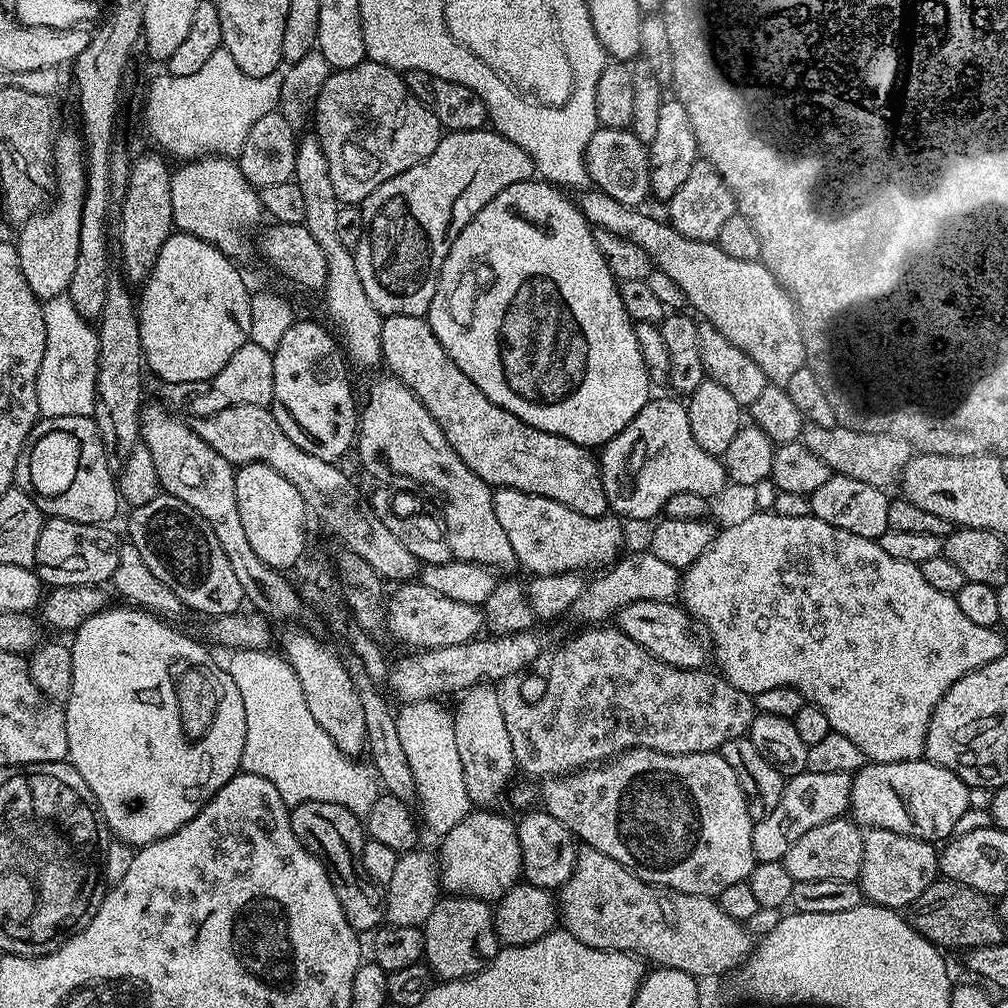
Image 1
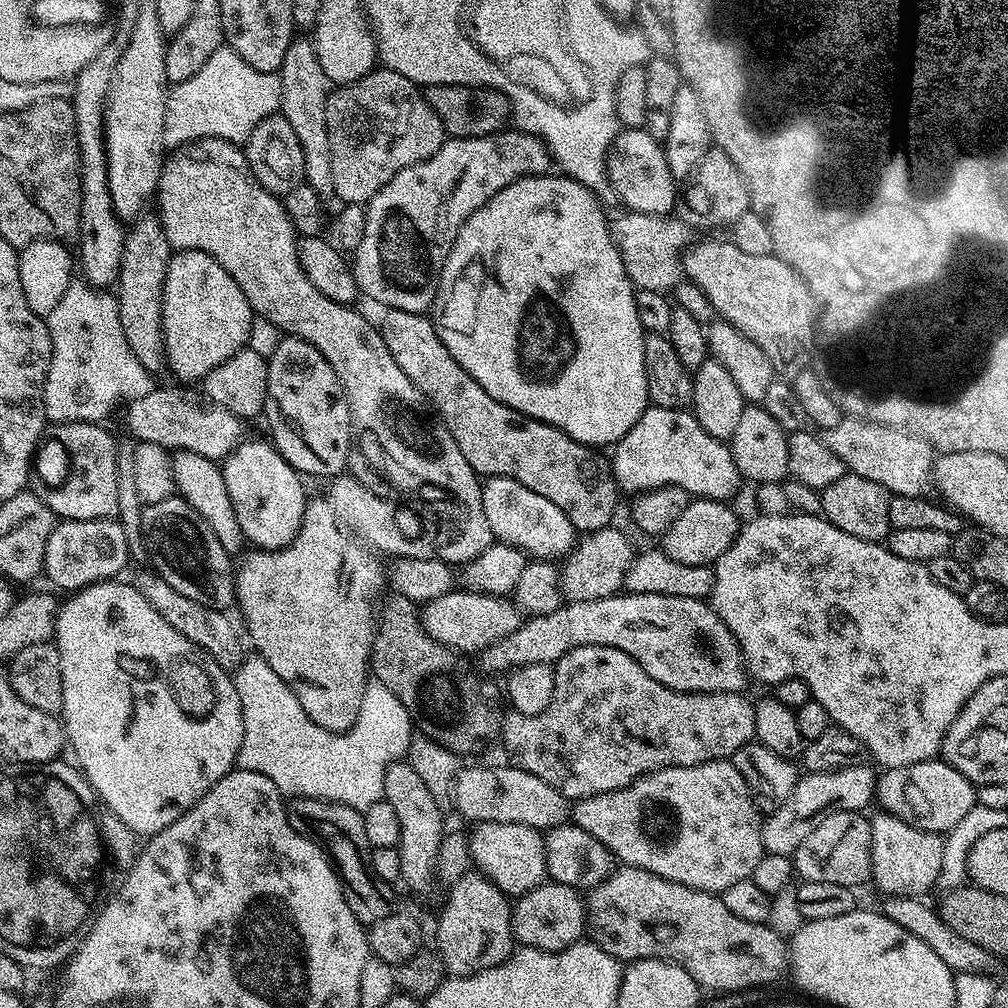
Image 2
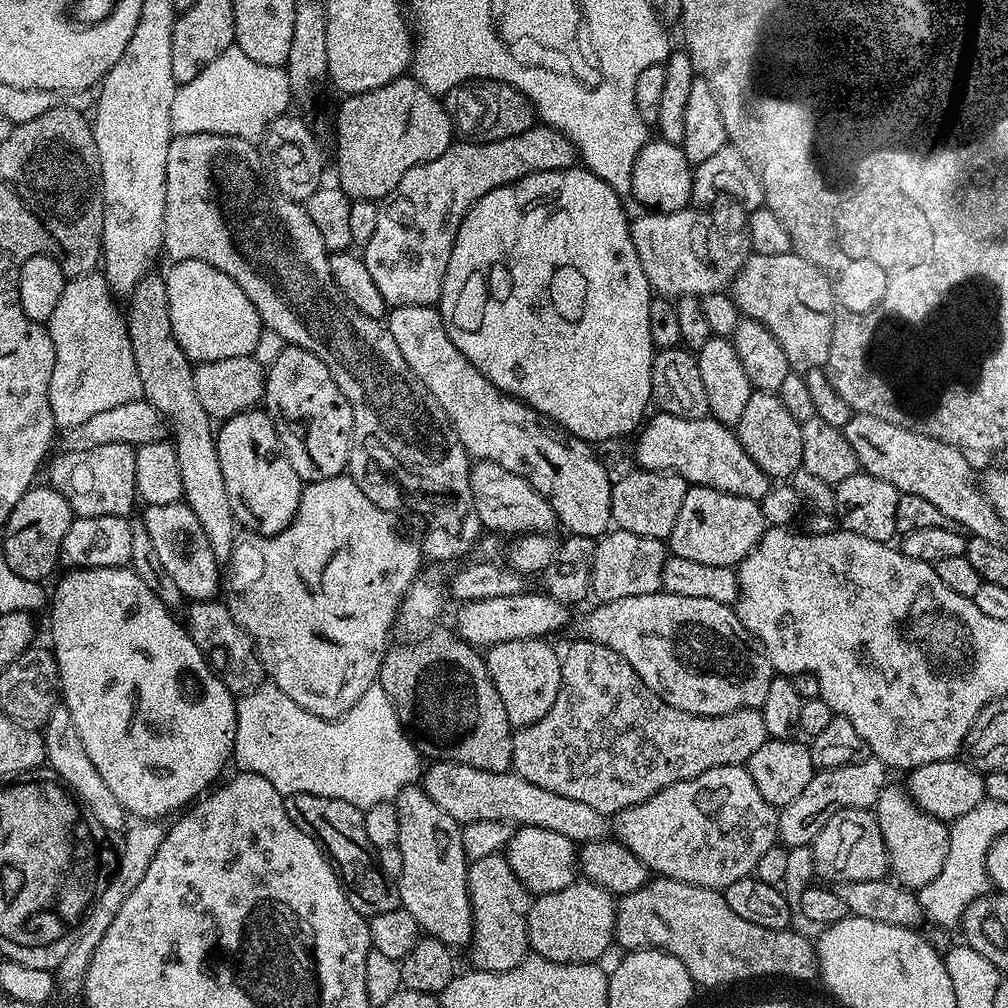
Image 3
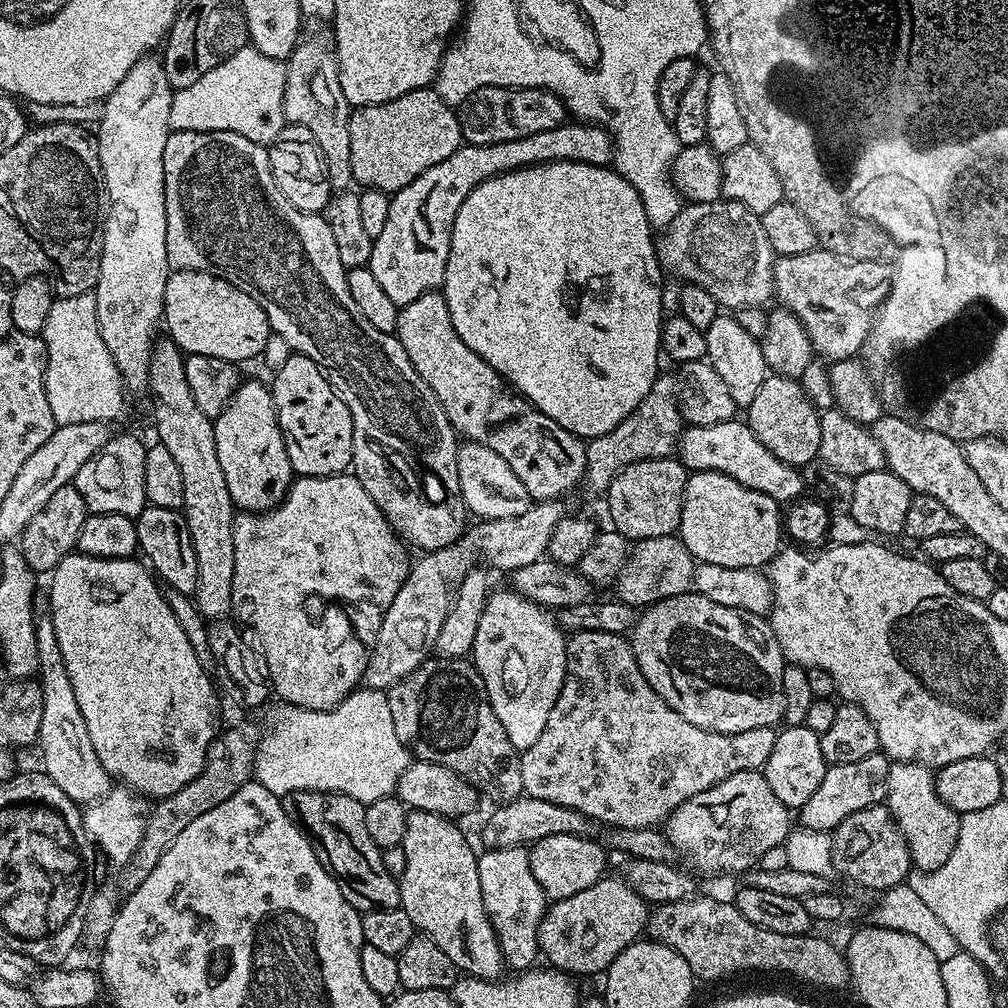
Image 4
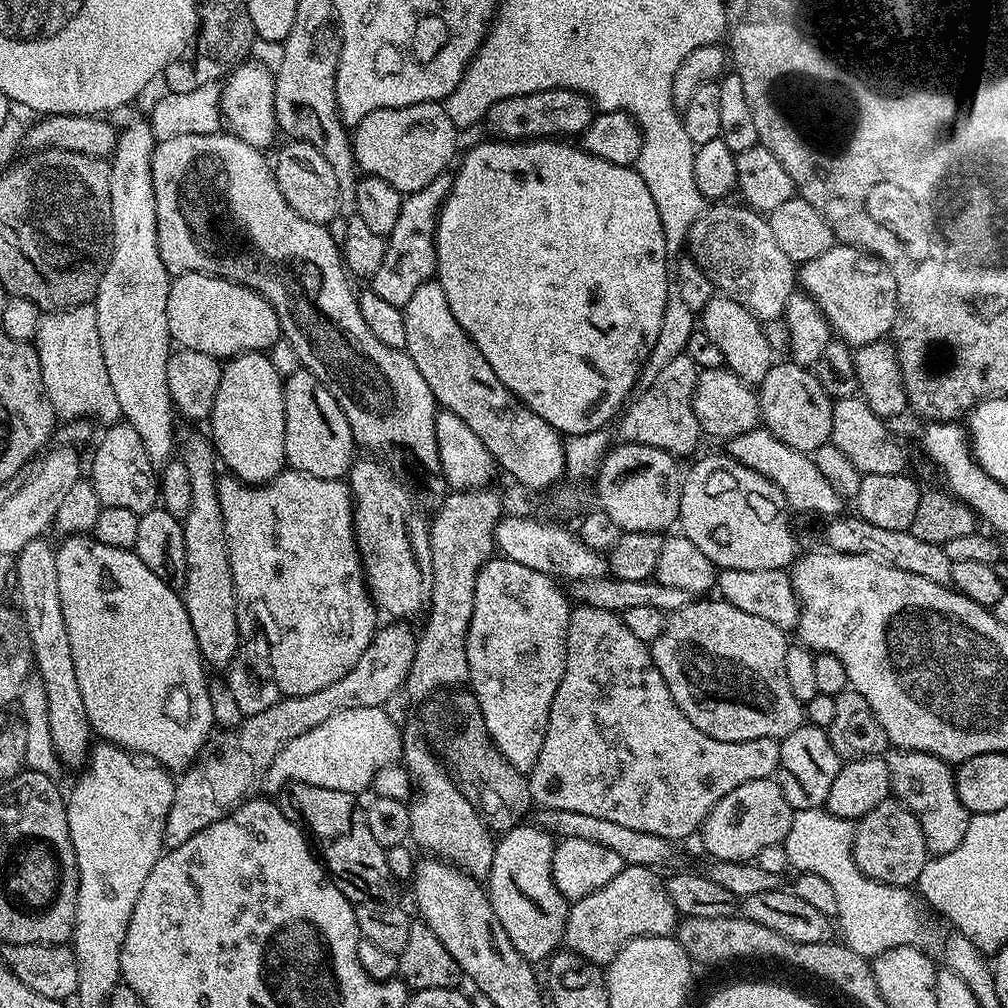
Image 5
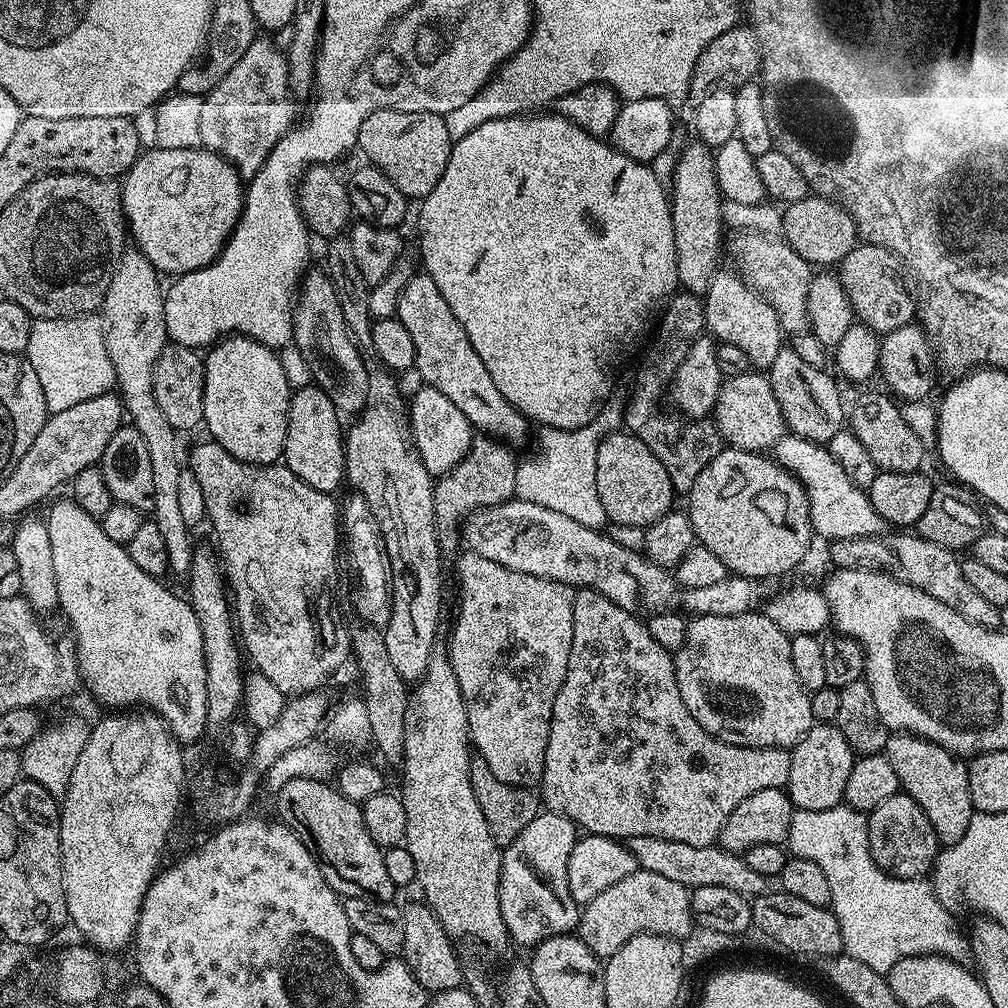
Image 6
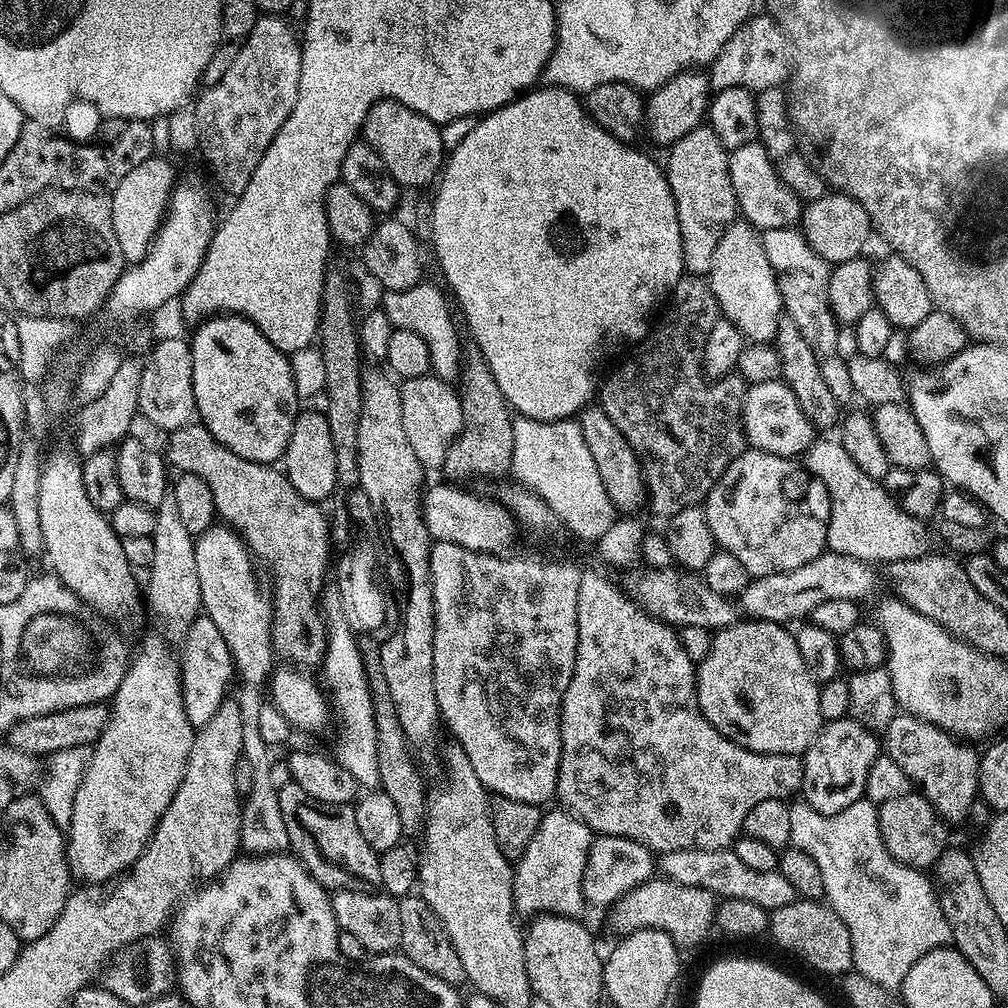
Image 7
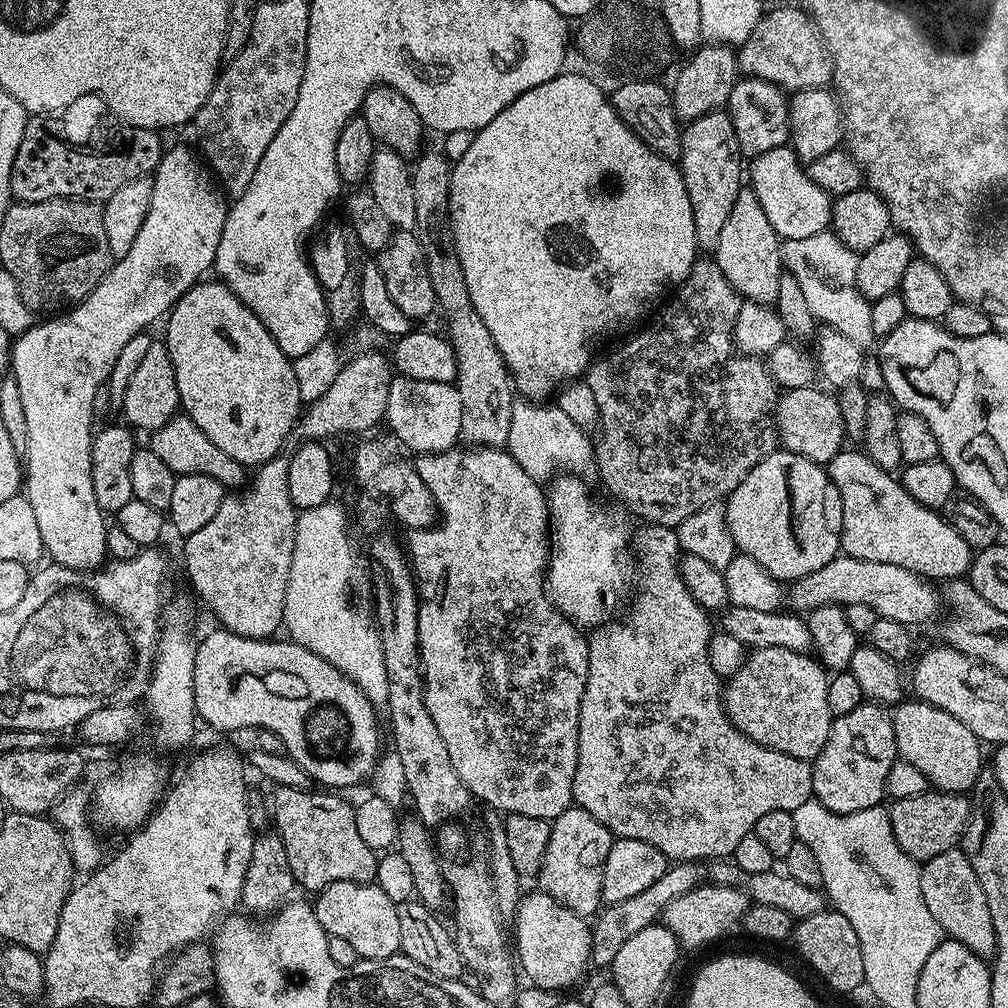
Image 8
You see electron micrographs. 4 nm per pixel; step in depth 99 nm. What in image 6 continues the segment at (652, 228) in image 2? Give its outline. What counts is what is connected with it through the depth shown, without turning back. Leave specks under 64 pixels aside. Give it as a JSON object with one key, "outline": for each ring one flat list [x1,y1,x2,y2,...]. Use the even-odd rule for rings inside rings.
{"outline":[[737,231,729,235,726,252,736,259,735,271,768,301,774,314,778,314,781,332,793,337,809,331,808,290,814,275,813,265,805,262,783,239,757,232]]}

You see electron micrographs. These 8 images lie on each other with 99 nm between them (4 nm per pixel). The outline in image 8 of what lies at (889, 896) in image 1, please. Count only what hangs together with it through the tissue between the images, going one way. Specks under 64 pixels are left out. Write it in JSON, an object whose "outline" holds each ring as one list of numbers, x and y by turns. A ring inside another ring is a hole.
{"outline":[[905,698,891,709,896,739,896,755,910,762,917,770,926,774,929,785,942,792,971,793,978,778,982,761,980,748,982,741,971,732,954,714,925,700]]}

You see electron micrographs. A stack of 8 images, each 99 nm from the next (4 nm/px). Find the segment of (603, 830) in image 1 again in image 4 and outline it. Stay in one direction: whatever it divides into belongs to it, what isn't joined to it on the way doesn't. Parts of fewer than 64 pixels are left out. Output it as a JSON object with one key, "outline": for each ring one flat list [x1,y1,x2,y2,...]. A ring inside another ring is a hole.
{"outline":[[763,771,739,772,730,774,730,778,710,786,710,790,702,790,702,794,694,794,694,798,682,802,682,806,678,806,667,818,666,835,677,853,685,856,698,871,743,874,759,865,762,854,767,854,773,846,783,844,788,839,788,833,794,828,794,820,792,824,788,816,791,816,790,809,778,802]]}

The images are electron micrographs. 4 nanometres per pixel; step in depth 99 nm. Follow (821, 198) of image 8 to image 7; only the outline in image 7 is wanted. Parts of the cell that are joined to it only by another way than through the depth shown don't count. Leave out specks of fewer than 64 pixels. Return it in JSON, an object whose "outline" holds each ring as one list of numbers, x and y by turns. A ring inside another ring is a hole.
{"outline":[[759,139,746,142,728,153,730,166,730,186,734,186,736,207,739,215,757,230,768,228,790,228,802,220,802,201,780,180,776,164,769,156,766,146]]}

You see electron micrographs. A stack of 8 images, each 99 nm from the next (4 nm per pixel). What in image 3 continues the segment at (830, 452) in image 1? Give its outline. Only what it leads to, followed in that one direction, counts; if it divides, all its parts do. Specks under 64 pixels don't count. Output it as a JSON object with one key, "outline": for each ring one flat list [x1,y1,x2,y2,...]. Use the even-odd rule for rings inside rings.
{"outline":[[861,412,851,416,842,431,863,471,874,478,882,478,882,482,890,482,890,486,902,494,918,494,926,498,926,502,938,506,938,510,942,510,942,514,946,514,946,518,953,520,965,533,986,538,986,542,1005,543,1006,525,984,495,978,476,968,465,969,457,961,449,894,422,886,422,874,414]]}

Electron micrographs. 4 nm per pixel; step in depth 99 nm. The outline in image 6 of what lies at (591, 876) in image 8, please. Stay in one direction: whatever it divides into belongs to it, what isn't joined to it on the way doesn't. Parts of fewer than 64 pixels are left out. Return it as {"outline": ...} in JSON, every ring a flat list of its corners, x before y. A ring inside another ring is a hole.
{"outline":[[541,810,510,842,500,857,500,905,502,922,506,922,509,941,535,946,551,936,563,936,577,927,582,911,570,894,568,867,570,850,574,850,578,829,570,818,557,812]]}

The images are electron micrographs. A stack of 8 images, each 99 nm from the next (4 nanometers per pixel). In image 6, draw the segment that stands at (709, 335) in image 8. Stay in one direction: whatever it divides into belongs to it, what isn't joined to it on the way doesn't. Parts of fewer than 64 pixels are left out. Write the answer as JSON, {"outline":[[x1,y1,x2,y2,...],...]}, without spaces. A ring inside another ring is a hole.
{"outline":[[683,290,677,291,659,317,652,353,637,370,632,393,627,393,624,406,623,427,646,442,646,446,650,446,654,458,658,458,658,462,662,462,666,468,666,474,670,474,673,489,680,494,687,494,694,482,698,482,698,474,702,474,702,470,706,470,706,466,710,466,710,462,714,462,714,458,718,458,725,447,724,440,711,419,685,422,679,415,660,409,660,399,663,396,665,399,678,366,688,357,694,342,701,339,705,328,703,299]]}

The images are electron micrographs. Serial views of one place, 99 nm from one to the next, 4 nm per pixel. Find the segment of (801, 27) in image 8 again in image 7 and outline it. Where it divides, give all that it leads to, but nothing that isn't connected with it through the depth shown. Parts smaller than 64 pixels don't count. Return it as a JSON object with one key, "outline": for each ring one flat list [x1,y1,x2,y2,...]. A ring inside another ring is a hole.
{"outline":[[753,14,722,46,706,72,708,83,716,92,730,86,750,90,753,94,767,88,779,88,790,76,790,45,788,36,771,15]]}

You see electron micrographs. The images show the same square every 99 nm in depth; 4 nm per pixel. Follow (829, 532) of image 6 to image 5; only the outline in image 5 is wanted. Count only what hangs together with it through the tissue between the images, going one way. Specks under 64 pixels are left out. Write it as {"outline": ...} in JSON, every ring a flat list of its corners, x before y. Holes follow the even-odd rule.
{"outline":[[758,426,732,437,727,441,726,452,742,462,742,466,750,466,750,470,762,474,762,478,770,478,770,482,774,482,774,486,782,490,793,513,813,512,816,516,824,516,823,518,841,515,842,497,836,493,834,486,830,486,830,482,826,482,826,477,818,470,818,466,814,466,811,455,794,450,794,446,786,446,786,442,774,438,768,428]]}

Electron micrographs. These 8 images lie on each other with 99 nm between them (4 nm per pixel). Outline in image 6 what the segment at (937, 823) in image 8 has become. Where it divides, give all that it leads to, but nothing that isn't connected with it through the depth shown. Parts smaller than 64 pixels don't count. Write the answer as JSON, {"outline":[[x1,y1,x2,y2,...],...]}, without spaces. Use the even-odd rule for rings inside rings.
{"outline":[[902,790,898,791,894,798,886,798,886,802,874,806,874,810,867,813,867,818,870,854,881,870,903,880,919,880,931,873,942,845,934,834,934,826,930,826,930,818,922,814,922,806,918,806,914,798]]}

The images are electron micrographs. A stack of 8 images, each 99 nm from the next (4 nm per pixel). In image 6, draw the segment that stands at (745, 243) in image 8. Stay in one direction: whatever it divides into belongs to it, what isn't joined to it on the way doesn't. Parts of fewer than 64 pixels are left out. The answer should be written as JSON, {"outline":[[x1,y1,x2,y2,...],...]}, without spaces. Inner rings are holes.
{"outline":[[732,270,717,272,714,282,710,282,710,290,702,299,707,331,712,331,711,335,719,343,738,346,738,350,746,353,749,365,756,370,768,369,774,358,778,358,786,340,785,333,780,330,778,314,774,314,768,301,755,288,750,287,743,276]]}

